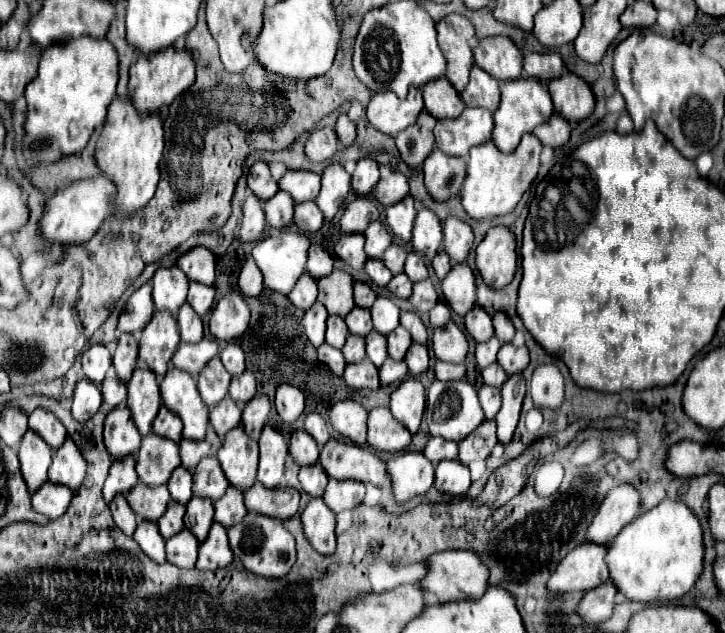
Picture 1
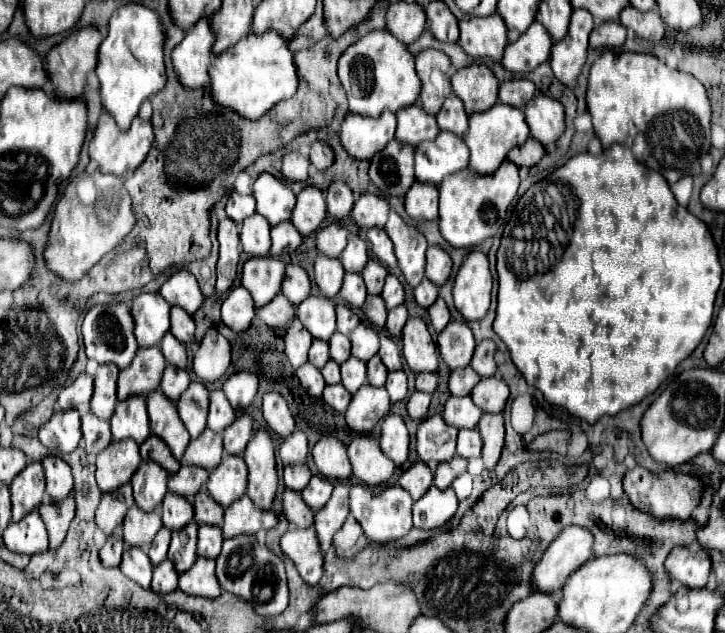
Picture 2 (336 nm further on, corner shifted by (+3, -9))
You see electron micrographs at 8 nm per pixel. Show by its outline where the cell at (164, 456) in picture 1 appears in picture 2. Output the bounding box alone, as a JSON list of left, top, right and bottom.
[131,462,169,512]

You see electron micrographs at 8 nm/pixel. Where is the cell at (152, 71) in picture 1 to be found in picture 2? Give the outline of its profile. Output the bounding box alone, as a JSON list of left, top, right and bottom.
[89,116,155,176]

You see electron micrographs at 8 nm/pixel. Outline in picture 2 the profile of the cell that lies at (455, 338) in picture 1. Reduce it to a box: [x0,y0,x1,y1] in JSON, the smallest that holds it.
[417,372,439,392]

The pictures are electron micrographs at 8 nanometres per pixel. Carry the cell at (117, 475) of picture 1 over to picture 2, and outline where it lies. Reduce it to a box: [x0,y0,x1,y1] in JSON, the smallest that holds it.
[95,484,135,536]

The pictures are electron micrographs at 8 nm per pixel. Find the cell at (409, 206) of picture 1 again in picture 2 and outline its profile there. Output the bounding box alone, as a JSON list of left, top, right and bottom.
[367,228,397,270]

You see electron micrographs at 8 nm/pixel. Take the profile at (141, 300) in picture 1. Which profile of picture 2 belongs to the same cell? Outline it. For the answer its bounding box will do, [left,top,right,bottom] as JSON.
[81,302,137,368]

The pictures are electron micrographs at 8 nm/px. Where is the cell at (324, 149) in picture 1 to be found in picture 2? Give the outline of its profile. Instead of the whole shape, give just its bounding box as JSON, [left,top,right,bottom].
[281,152,309,180]

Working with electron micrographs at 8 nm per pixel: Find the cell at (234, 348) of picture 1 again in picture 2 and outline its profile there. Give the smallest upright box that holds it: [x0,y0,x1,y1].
[223,372,257,410]

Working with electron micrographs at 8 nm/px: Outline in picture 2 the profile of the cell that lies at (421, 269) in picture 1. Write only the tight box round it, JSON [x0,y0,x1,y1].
[381,274,405,310]

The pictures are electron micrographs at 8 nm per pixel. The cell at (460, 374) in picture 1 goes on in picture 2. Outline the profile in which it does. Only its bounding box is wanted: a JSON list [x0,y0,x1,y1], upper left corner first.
[407,390,431,420]

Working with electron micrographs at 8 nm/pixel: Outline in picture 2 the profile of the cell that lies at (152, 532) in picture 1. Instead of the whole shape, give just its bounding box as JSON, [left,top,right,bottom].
[121,546,153,588]

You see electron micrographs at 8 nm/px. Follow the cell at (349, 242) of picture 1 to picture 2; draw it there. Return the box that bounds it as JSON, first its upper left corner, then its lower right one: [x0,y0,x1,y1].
[315,254,345,298]

